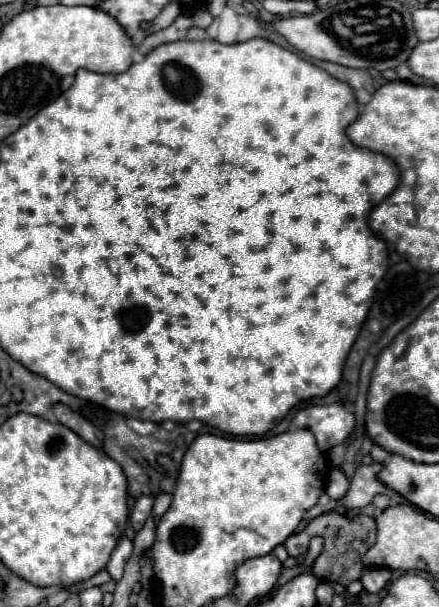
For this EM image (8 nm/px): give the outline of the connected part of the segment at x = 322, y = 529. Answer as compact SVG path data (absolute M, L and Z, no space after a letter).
M325 512L317 518L313 518L303 532L299 534L293 534L287 538L285 542L285 548L291 556L301 556L307 552L307 542L315 536L321 536L325 540L323 544L323 552L321 556L317 558L315 566L313 566L313 574L323 580L323 582L337 582L341 586L349 586L351 582L359 580L361 578L361 572L363 572L363 564L361 564L361 556L367 552L365 550L365 528L367 528L367 548L373 546L375 542L375 534L377 534L377 524L375 524L375 518L371 516L365 516L365 514L357 514L353 518L347 518L339 512Z

